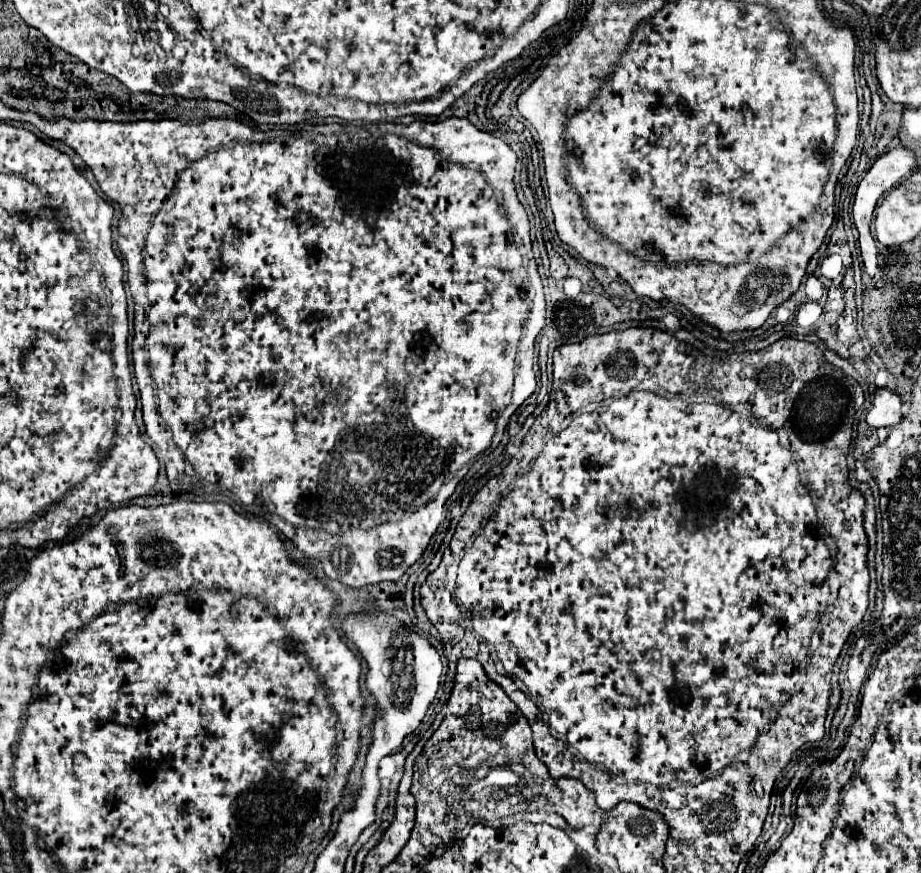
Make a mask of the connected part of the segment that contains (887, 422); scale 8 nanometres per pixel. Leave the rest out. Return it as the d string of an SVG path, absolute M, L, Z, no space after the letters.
M876 388L872 408L866 414L866 422L872 428L896 426L902 420L902 402L898 394L888 388Z

